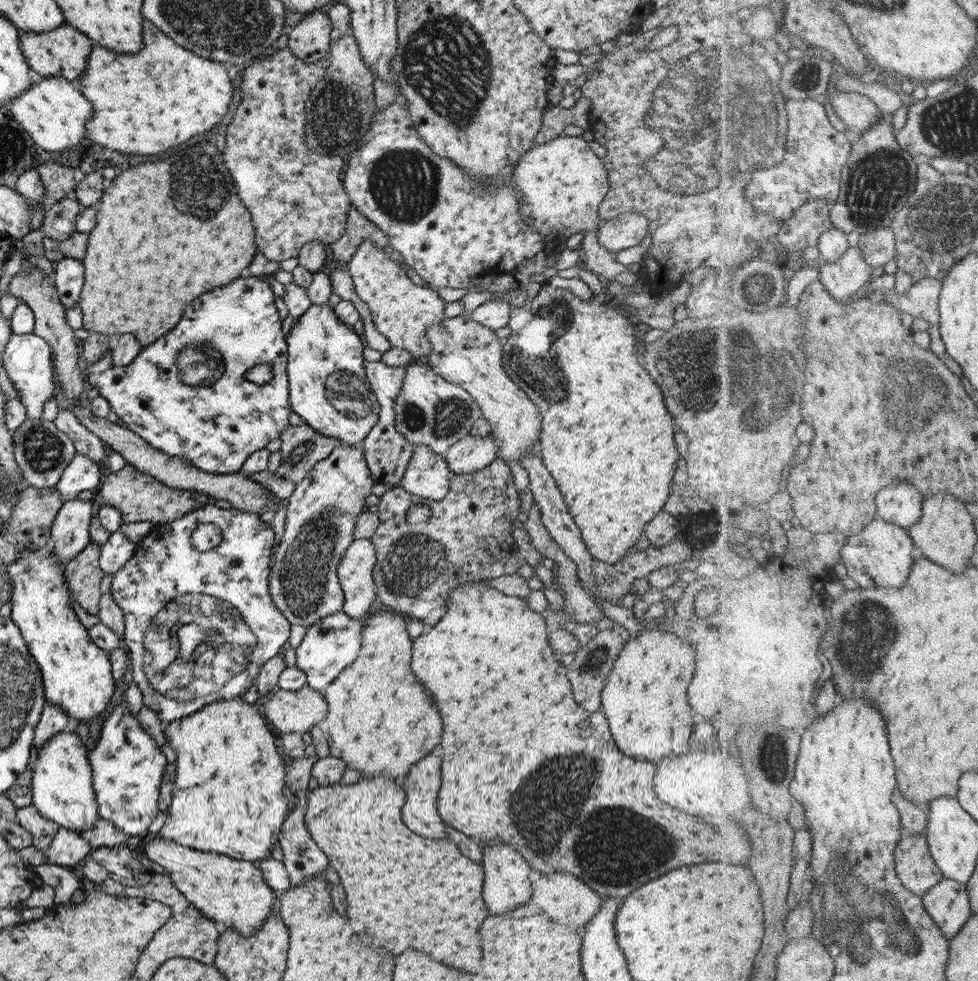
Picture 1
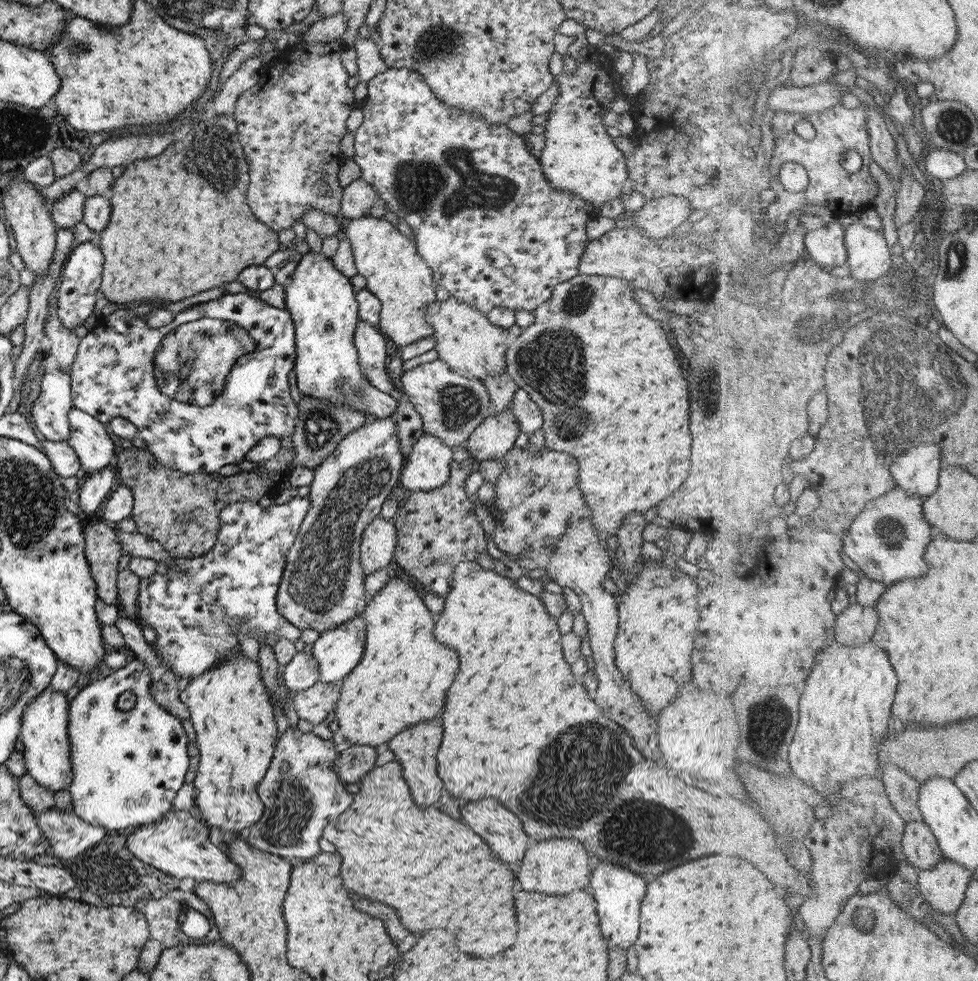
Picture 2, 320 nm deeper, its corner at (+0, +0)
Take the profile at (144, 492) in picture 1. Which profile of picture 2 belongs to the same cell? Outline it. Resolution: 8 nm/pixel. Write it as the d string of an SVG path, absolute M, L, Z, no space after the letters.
M280 447L280 449L269 460L257 464L254 471L240 471L230 476L222 476L219 473L191 473L179 472L163 466L151 453L140 452L135 448L129 450L119 448L119 453L113 458L113 469L116 469L117 483L125 485L133 495L133 509L130 513L136 524L136 532L153 539L162 546L166 553L176 559L201 556L211 550L215 544L219 530L220 520L217 518L221 510L231 502L240 500L257 501L263 495L268 495L273 485L264 475L264 472L289 472L289 464L292 464L294 448Z

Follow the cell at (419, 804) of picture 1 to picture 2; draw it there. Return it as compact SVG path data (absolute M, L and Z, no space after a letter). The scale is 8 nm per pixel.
M433 718L433 720L425 720L425 722L404 728L386 742L387 748L393 752L395 760L400 764L401 776L411 790L411 798L419 806L435 804L441 794L442 780L439 780L439 776L435 772L435 766L437 766L435 754L437 754L439 742L441 742L441 732L443 732L443 728L441 728L439 718Z

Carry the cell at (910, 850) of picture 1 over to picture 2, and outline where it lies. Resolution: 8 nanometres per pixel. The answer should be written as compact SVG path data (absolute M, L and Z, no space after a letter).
M924 820L907 823L902 845L907 863L917 872L931 870L946 859L938 838Z

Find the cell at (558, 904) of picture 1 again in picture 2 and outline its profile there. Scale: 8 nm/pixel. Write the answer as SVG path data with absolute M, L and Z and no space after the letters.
M552 838L549 840L530 841L520 861L517 882L521 890L545 892L545 894L569 894L574 890L589 886L591 866L587 864L591 858L585 852L583 844L574 838Z

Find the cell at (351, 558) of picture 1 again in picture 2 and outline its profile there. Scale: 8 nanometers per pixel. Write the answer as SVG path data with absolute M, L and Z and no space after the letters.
M375 517L363 529L360 540L360 563L364 576L389 567L394 555L396 530L392 519Z

